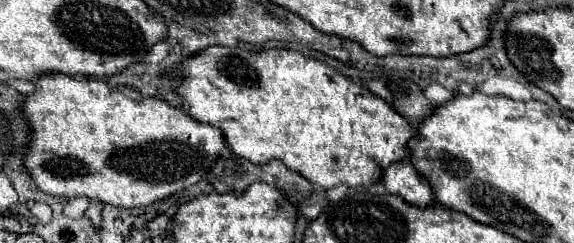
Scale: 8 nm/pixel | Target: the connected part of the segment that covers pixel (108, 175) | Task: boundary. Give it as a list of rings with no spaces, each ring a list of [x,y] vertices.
[[[46,74],[42,78],[38,78],[36,82],[36,92],[28,94],[22,108],[24,108],[24,116],[28,118],[30,126],[34,128],[34,138],[30,144],[30,150],[26,152],[26,166],[32,174],[32,178],[40,180],[40,186],[46,194],[52,196],[60,196],[60,198],[72,198],[72,196],[88,196],[106,204],[136,204],[132,202],[132,198],[166,198],[182,188],[188,188],[192,184],[196,184],[198,180],[204,178],[204,174],[212,168],[212,162],[216,162],[216,158],[220,158],[220,152],[226,150],[226,142],[222,136],[222,130],[216,126],[208,126],[202,122],[196,122],[184,108],[176,108],[164,100],[152,98],[152,96],[142,96],[138,90],[130,88],[130,86],[110,86],[104,80],[92,80],[92,78],[72,78],[72,76],[64,76],[64,74]]]

